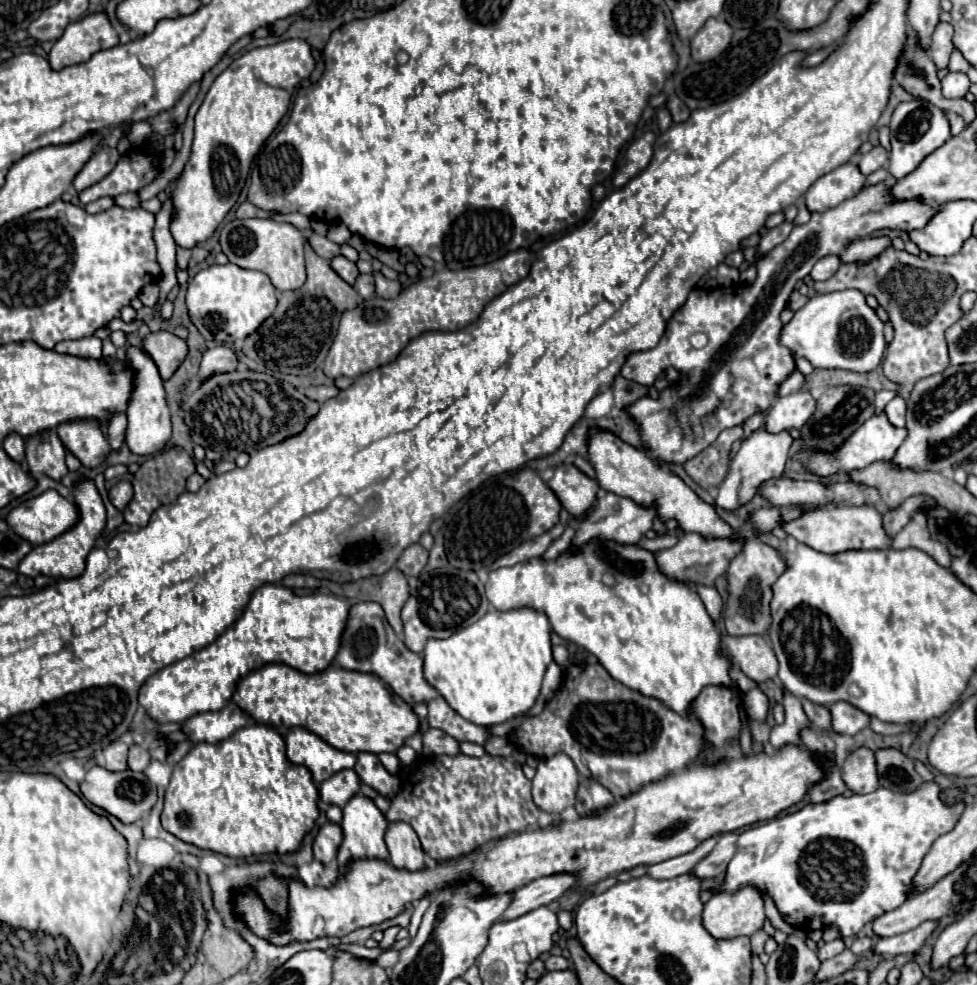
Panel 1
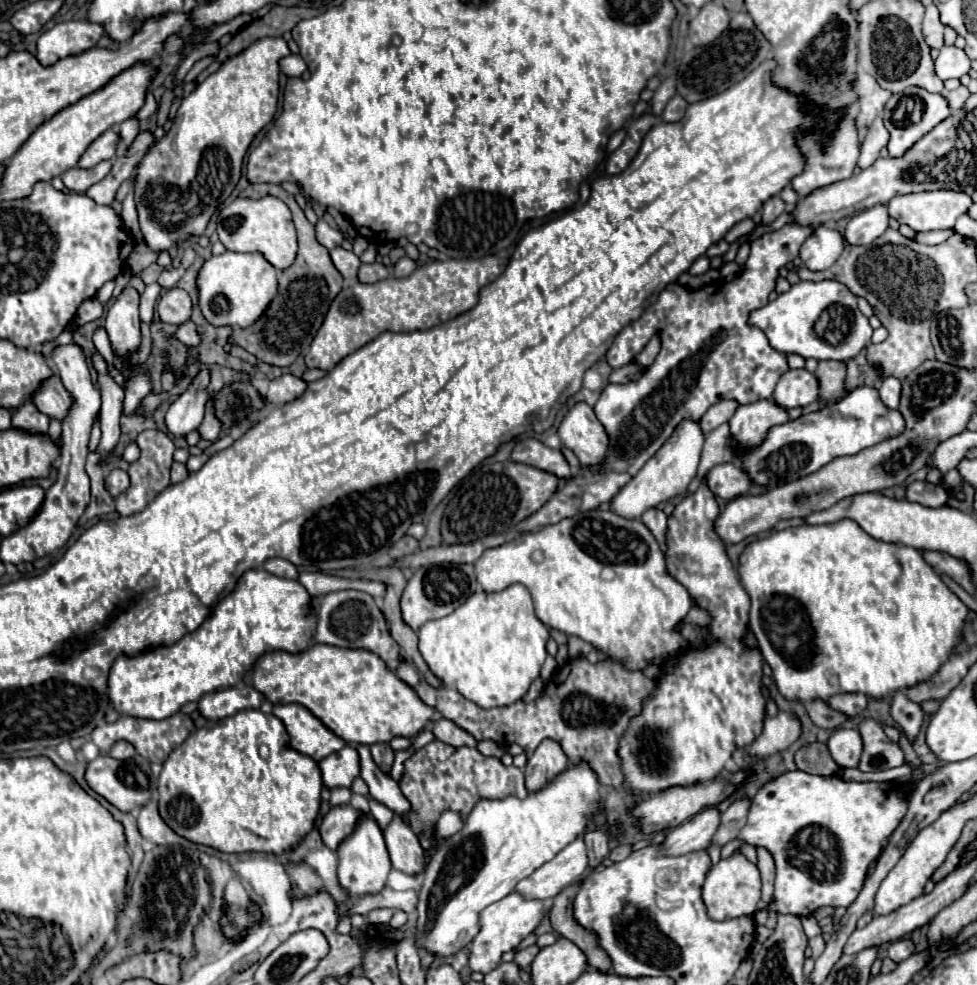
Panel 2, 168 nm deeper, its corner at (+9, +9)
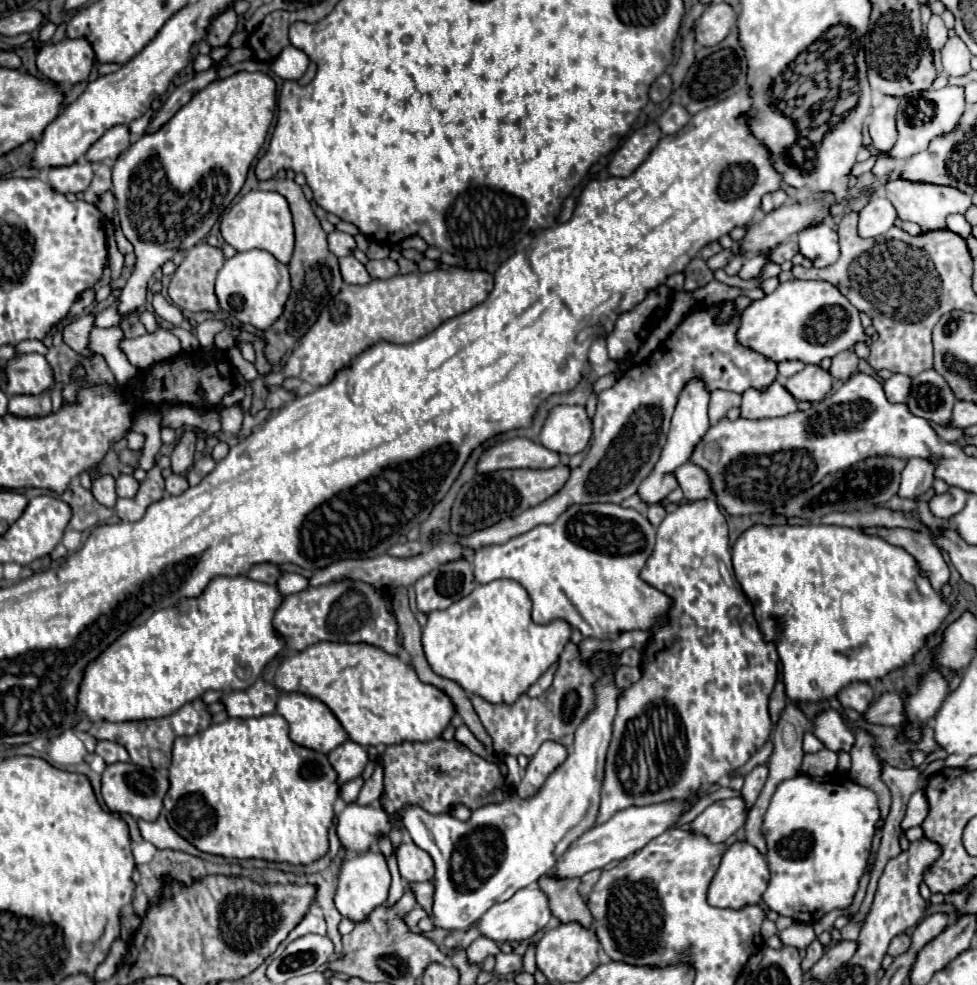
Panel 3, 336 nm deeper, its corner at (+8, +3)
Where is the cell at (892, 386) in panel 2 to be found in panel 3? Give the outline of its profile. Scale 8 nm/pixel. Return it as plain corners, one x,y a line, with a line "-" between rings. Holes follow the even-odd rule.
894,373
884,383
884,391
886,391
888,401
892,401
892,403
904,403
908,399
908,395
910,395
910,383
912,383
912,379
908,375

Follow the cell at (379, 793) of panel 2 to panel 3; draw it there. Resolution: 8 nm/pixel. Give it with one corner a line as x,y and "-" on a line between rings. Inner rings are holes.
596,651
590,657
590,667
596,671
598,681
594,683
594,709
584,717
584,721
576,729
576,739
572,745
572,751
568,759
546,779
544,787
528,799
520,799
518,795
510,795
502,803
484,805
472,813
468,821
458,821
450,813
432,815
420,807
406,807
402,811
402,821
406,831
410,833
412,841
424,849
436,865
434,875
434,925
440,929
468,929
474,921
478,921
494,903
510,899
518,889
538,881
542,875
552,871
556,865
556,859
570,847
572,841
576,841
588,827
594,825
598,807
600,807
600,789
602,789
602,777
604,777
604,761
606,751
612,737
612,719
616,715
618,697
622,693
620,687
616,687
614,673
616,673
616,661
620,655
608,653
608,651

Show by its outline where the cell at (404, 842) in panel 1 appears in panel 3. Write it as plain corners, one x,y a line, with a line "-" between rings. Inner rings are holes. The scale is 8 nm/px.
402,843
396,851
396,857
398,857
400,875
408,883
432,881
434,879
432,857
426,851
422,851
416,843

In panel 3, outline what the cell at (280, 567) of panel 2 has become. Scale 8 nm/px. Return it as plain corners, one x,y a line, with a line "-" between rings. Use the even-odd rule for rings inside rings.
258,563
256,567
252,567
252,571
248,571
248,577
256,579
256,581
262,581
262,583
272,583
274,585
280,577
280,571
272,563

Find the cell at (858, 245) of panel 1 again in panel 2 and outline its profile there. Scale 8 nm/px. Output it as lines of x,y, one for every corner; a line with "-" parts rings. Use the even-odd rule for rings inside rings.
875,205
871,209
865,209
863,213
855,215
845,229
845,239
849,245
871,245
877,237
885,233
889,227
889,215
885,205

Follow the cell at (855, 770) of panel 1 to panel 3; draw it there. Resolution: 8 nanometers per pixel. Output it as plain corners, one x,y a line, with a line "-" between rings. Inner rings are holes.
836,709
816,713
810,721
810,729
832,751
850,751
854,745
854,733
844,725

